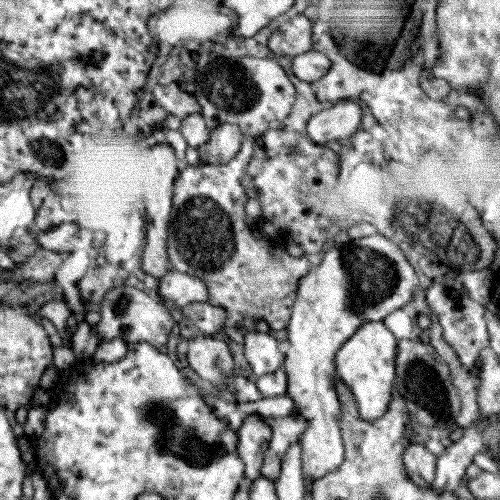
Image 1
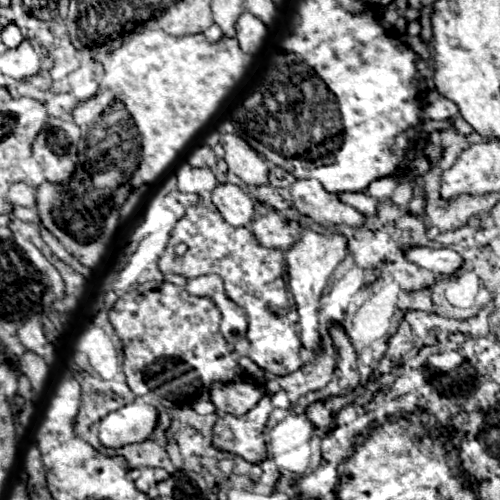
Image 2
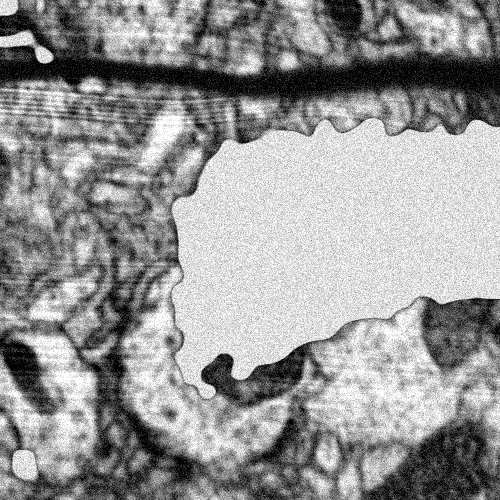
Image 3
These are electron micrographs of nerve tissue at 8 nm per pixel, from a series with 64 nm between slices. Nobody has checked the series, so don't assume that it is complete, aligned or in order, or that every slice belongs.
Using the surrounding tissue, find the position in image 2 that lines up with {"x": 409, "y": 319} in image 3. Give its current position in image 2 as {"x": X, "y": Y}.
{"x": 160, "y": 156}

